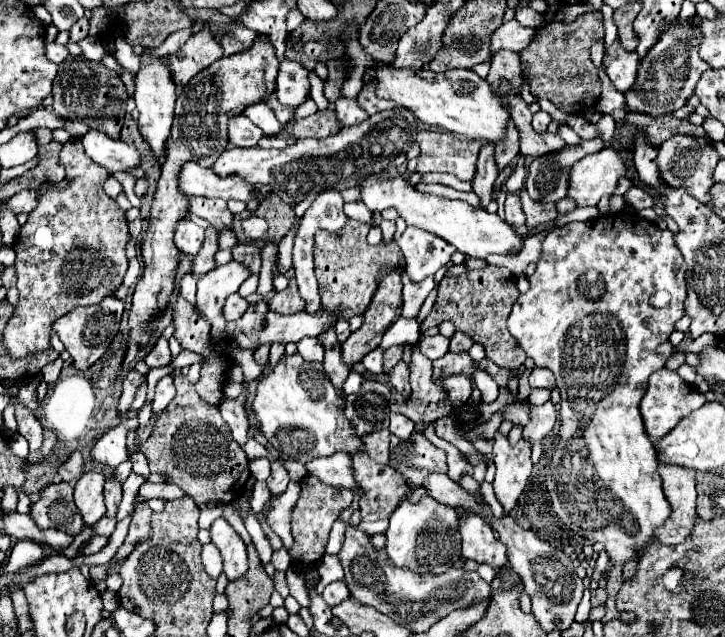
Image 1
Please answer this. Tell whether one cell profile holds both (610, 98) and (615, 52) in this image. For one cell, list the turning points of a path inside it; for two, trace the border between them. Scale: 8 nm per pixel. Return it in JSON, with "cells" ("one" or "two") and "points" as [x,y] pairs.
{"cells":"two","points":[[603,66],[605,73],[607,74],[607,77],[613,82],[613,85],[615,85],[615,87],[621,93],[623,93]]}

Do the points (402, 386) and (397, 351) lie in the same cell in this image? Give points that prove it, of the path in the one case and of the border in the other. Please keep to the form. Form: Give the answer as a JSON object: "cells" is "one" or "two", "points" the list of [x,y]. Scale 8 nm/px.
{"cells":"two","points":[[389,374],[389,371],[391,371],[391,369],[393,369],[393,367],[395,367],[397,363],[400,363],[402,361]]}

